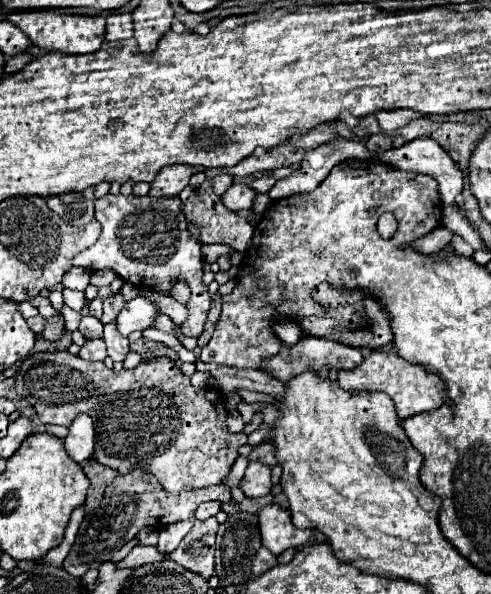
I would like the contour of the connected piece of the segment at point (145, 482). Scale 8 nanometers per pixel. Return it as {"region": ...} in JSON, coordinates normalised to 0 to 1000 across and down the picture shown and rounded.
{"region":[[[273,790],[257,800],[240,800],[212,827],[208,847],[171,870],[147,928],[130,941],[130,958],[151,968],[167,971],[179,958],[196,958],[208,944],[224,941],[224,928],[244,924],[257,911],[273,907],[273,901],[293,891],[334,891],[358,877],[395,877],[395,860],[415,843],[468,843],[468,820],[464,816],[432,816],[411,823],[387,823],[371,830],[342,830],[326,820],[322,806],[289,790]]]}

